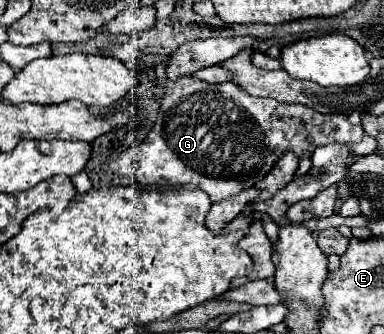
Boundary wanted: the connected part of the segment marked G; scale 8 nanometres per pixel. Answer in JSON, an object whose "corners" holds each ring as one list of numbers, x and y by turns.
{"corners":[[159,64,155,68,155,76,157,84,163,88,157,122,153,124,147,138,139,146,129,148,119,162,121,172,133,176,143,186,195,186,207,192,211,202,219,202,255,186,255,182,261,180,271,168,271,152,279,156,291,150,301,158,303,154,309,156,317,146,331,143,356,144,363,136,362,126,351,124,343,114,319,114,317,110,311,110,303,104,283,104,273,98,255,98,233,82,207,84,193,76,169,80,166,64]]}

